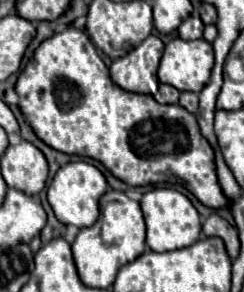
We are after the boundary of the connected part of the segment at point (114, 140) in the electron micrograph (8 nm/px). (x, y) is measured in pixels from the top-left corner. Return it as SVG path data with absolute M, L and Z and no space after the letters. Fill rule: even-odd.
M68 27L62 33L42 41L16 81L20 97L18 107L32 131L52 149L100 161L114 177L126 185L154 185L160 181L182 181L186 189L206 207L226 207L228 201L218 185L214 169L214 151L202 137L198 121L180 105L160 105L152 95L140 95L120 89L108 75L86 31Z

